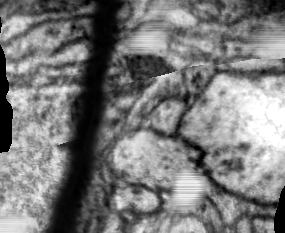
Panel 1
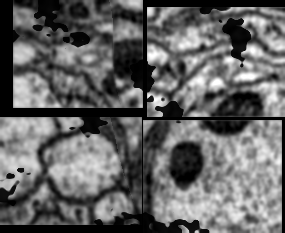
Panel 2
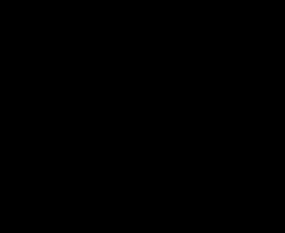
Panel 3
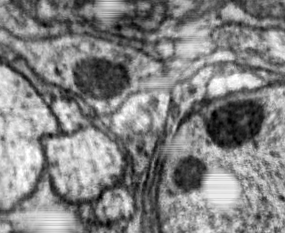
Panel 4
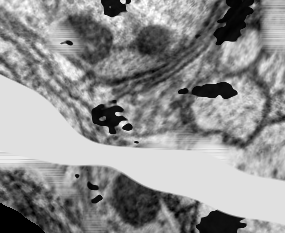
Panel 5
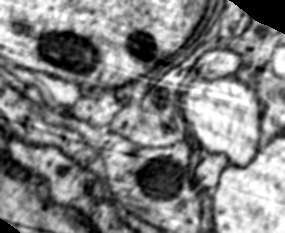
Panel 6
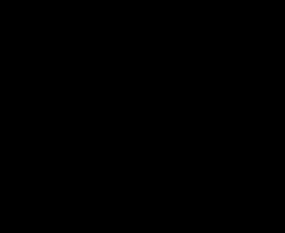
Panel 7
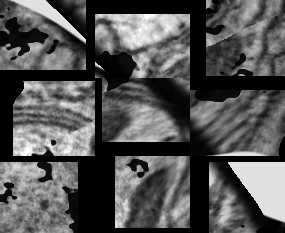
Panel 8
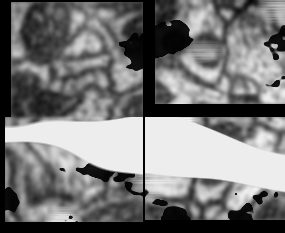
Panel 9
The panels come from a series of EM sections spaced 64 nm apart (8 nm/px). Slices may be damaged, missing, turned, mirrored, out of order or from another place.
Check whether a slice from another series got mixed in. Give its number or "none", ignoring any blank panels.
9

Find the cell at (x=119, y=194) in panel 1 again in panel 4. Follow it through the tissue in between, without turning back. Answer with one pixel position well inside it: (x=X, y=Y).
(x=115, y=203)

